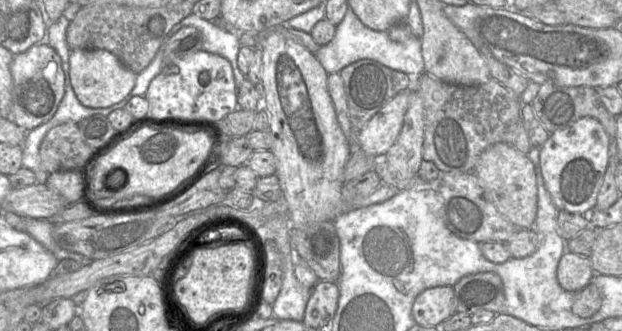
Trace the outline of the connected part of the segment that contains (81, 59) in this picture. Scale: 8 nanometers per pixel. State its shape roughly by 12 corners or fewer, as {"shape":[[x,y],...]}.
{"shape":[[103,49],[71,50],[69,76],[89,108],[119,103],[136,73]]}

